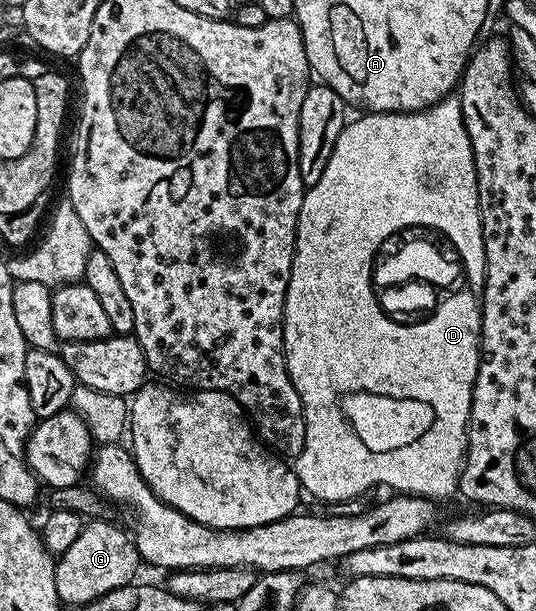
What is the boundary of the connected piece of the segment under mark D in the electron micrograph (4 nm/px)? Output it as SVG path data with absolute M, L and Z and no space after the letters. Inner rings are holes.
M460 98L440 99L434 107L426 111L379 111L362 114L362 119L346 122L343 133L339 133L339 141L335 141L335 149L331 149L331 161L327 161L327 169L323 169L323 177L306 190L303 205L297 218L297 245L293 249L293 268L291 281L287 285L285 298L285 364L289 370L289 380L301 398L301 413L305 416L305 448L295 460L297 480L302 488L309 491L317 499L325 503L341 503L344 499L353 499L372 487L390 487L390 492L403 495L422 495L424 499L442 501L448 495L457 495L461 467L465 463L465 451L469 447L469 418L473 404L473 386L477 370L481 364L481 304L471 289L481 291L485 288L485 259L476 257L441 257L447 263L455 265L461 275L455 275L453 283L457 285L457 295L447 289L443 283L433 281L433 277L423 277L421 273L399 273L401 259L397 253L391 253L391 245L387 242L393 227L401 223L437 223L437 227L445 227L457 244L467 248L471 253L484 252L483 229L481 228L481 206L477 192L477 170L473 146L467 137L465 118L461 112ZM385 263L393 263L391 271L393 281L379 281L379 267Z

